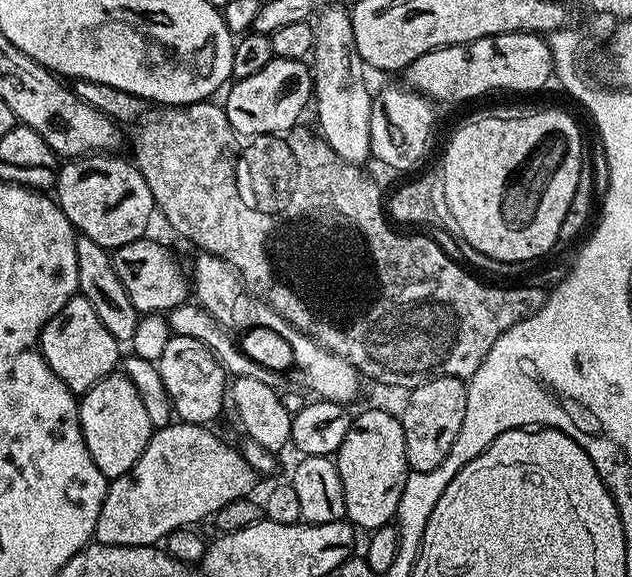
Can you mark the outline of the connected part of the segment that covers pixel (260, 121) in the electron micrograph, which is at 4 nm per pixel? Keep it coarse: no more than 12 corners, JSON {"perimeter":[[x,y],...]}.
{"perimeter":[[274,57],[222,106],[237,136],[276,137],[312,99],[305,60]]}

